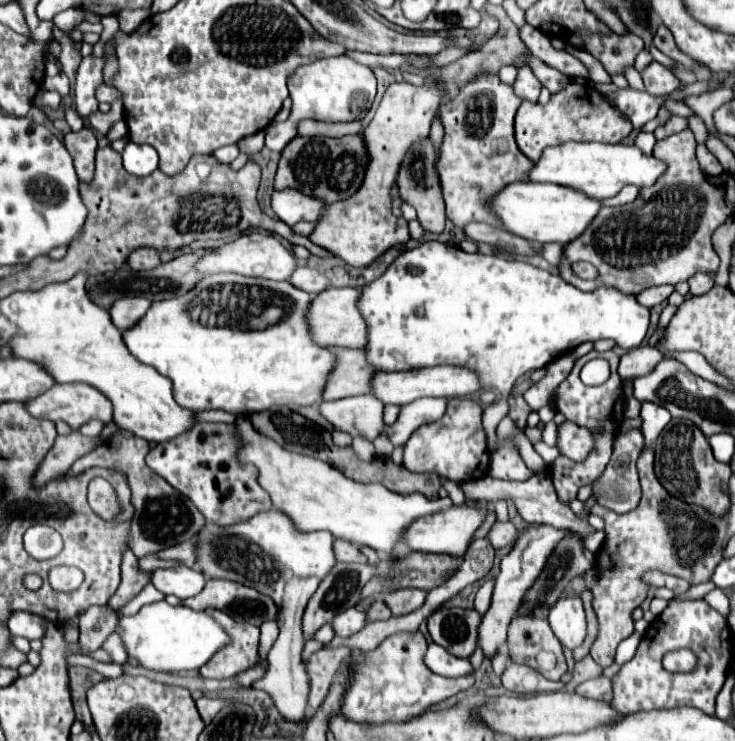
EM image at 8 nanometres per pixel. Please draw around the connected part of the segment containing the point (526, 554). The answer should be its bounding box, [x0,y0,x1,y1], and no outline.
[479,525,579,659]

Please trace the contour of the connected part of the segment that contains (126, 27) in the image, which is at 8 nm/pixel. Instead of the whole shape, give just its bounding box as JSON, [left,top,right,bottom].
[119,9,149,33]

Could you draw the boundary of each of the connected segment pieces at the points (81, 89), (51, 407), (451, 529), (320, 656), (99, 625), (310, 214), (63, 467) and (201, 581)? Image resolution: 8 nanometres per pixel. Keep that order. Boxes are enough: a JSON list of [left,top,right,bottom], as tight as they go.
[[75,35,115,117],[23,383,111,429],[403,505,487,557],[307,649,349,711],[79,605,117,651],[271,189,323,225],[35,431,101,485],[151,565,205,599]]

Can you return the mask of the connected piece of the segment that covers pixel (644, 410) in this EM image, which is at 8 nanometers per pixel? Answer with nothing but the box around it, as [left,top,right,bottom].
[641,403,671,447]

